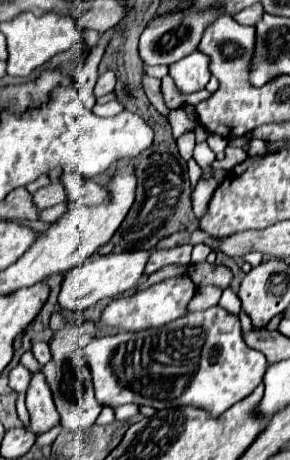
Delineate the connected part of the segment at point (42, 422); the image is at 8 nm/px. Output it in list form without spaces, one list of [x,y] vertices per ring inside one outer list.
[[[33,372],[31,386],[27,390],[27,410],[31,414],[31,432],[43,434],[55,424],[59,424],[59,414],[53,402],[53,394],[49,390],[49,384],[45,380],[45,374]]]

